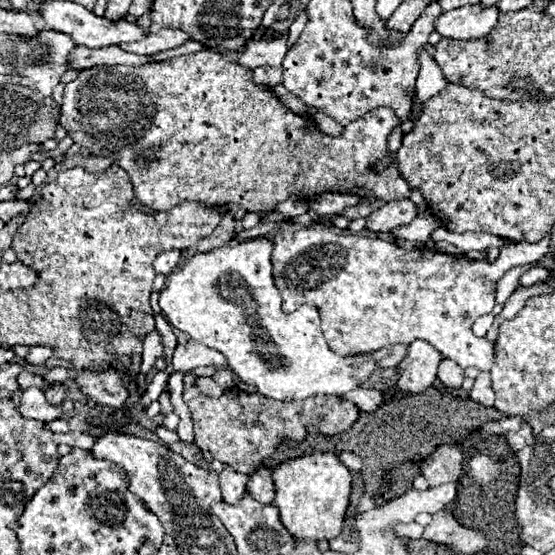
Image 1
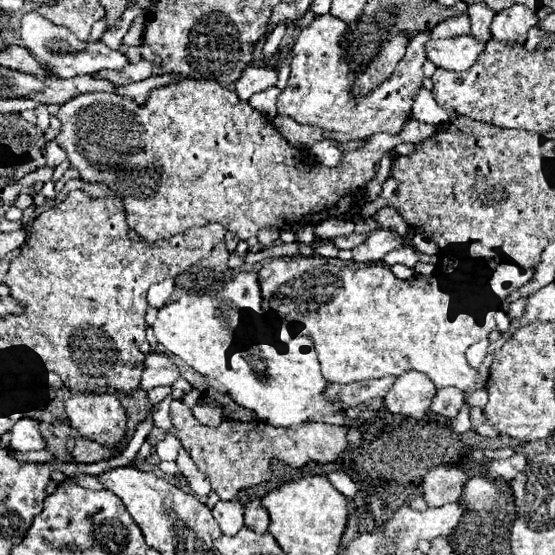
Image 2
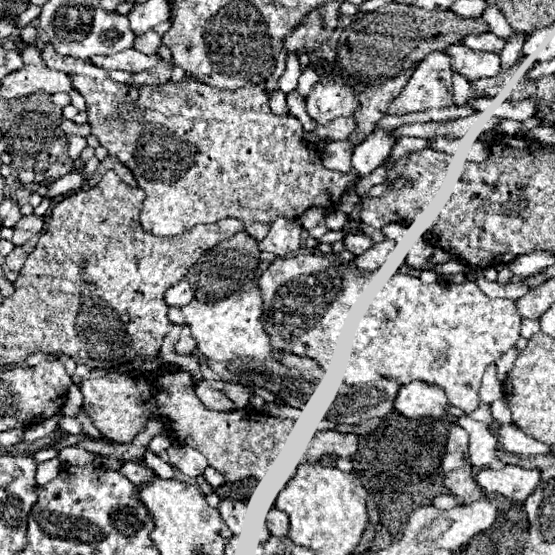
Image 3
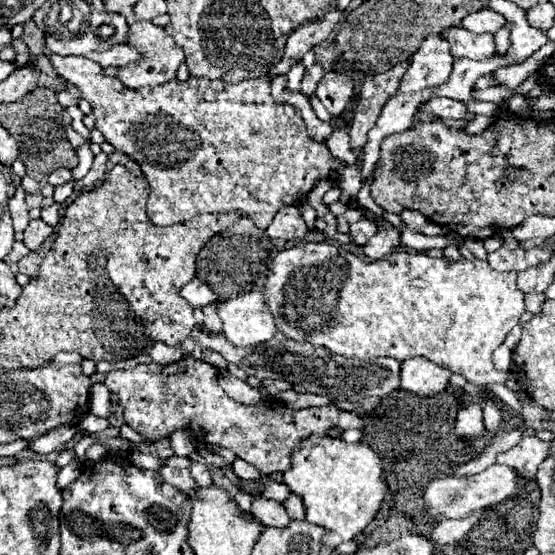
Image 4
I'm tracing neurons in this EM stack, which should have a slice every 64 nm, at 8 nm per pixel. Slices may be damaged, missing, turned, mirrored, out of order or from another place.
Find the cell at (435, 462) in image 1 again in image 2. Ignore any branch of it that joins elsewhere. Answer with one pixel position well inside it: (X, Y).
(444, 484)

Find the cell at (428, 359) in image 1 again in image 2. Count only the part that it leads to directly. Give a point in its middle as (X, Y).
(412, 395)

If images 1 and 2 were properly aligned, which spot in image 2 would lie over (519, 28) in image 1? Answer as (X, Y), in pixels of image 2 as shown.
(512, 51)

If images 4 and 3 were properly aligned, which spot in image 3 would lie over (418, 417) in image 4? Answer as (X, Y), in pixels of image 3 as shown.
(407, 444)

